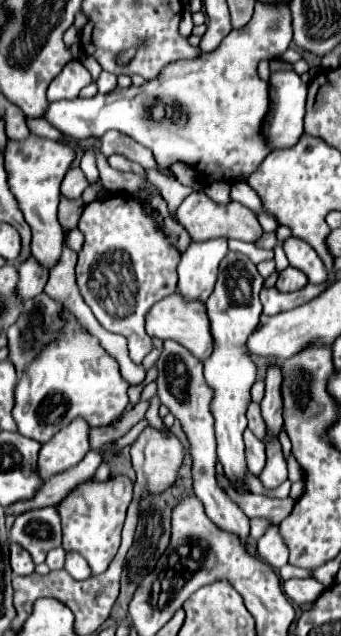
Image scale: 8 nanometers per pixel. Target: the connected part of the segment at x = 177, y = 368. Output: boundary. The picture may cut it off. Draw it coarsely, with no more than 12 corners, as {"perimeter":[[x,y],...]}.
{"perimeter":[[175,341],[157,361],[157,395],[189,441],[207,517],[245,543],[247,515],[217,481],[211,387]]}

